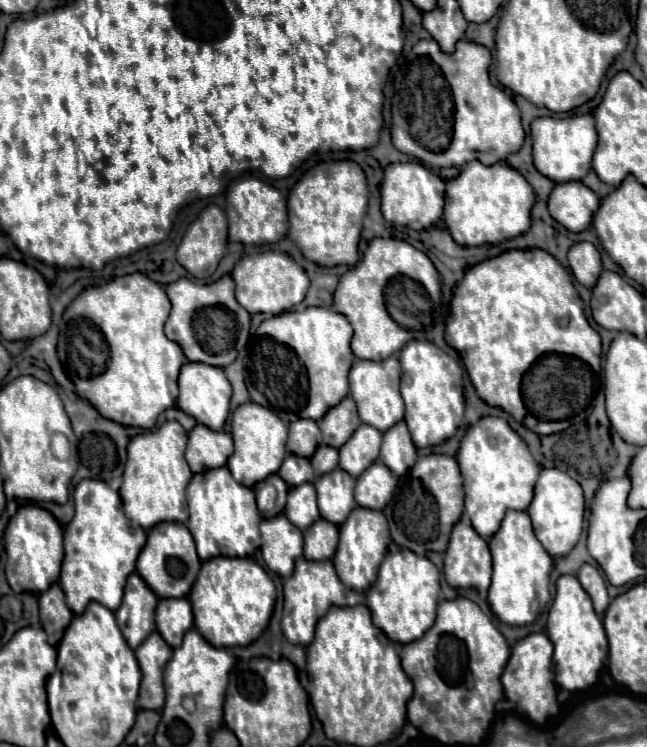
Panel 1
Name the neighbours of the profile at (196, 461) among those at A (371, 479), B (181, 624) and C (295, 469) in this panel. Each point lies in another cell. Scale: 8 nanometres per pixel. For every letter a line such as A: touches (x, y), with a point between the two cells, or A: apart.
A: apart
B: apart
C: apart

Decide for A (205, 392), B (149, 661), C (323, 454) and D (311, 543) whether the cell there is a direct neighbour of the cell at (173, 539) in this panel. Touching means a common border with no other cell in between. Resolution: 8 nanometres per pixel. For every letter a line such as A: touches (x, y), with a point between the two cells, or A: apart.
A: apart
B: apart
C: apart
D: apart

